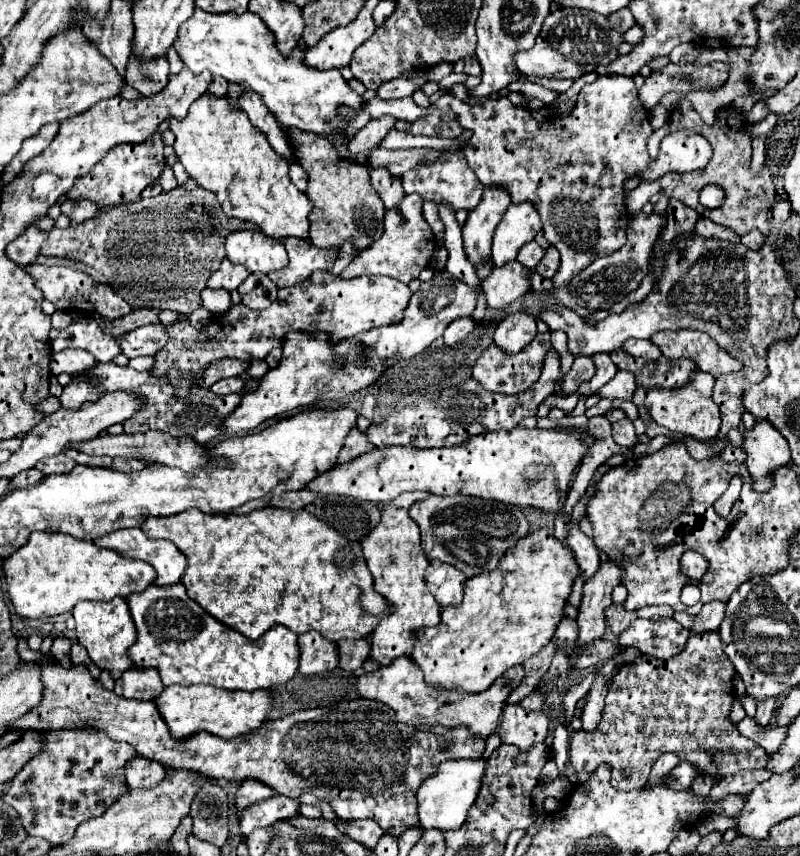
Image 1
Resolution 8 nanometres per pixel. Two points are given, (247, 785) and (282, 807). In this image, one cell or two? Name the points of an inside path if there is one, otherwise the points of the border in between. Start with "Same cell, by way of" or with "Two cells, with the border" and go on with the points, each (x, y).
Two cells, with the border (238, 816), (250, 804), (255, 804), (268, 798), (275, 798), (279, 795)

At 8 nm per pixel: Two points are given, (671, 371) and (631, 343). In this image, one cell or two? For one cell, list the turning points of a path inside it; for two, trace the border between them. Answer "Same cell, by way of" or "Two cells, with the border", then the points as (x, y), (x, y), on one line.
Two cells, with the border (622, 349), (625, 353), (628, 353), (630, 356), (638, 357), (644, 359), (645, 361), (656, 361), (658, 360), (658, 358), (660, 358), (661, 355)

